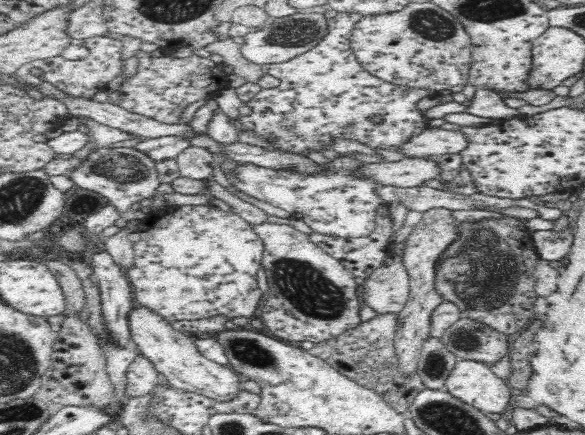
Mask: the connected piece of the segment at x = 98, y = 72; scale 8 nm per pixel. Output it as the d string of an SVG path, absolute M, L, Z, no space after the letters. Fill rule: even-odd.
M104 35L92 36L92 38L84 38L81 45L88 49L88 57L82 61L69 61L62 55L52 57L51 59L36 59L32 62L23 64L16 72L16 78L20 82L30 84L34 88L38 88L42 83L50 83L58 91L64 95L73 98L82 98L91 100L96 93L104 90L106 84L122 73L120 52L122 50L121 41ZM38 68L42 70L42 76L34 76L32 70Z

